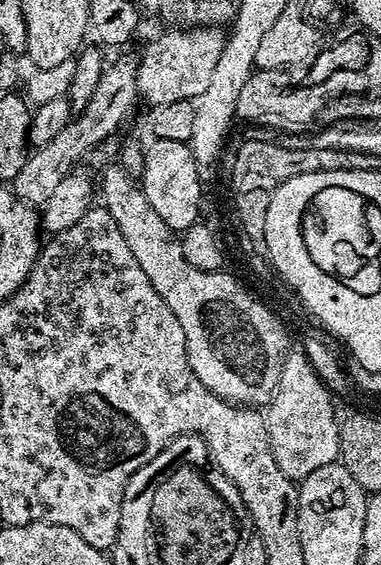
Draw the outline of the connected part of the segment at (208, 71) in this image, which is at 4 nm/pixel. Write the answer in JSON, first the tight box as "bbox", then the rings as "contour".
{"bbox":[136,23,226,107],"contour":[[[204,23],[199,27],[188,27],[192,29],[176,29],[173,33],[164,33],[161,37],[156,37],[152,42],[149,43],[148,46],[144,49],[144,55],[140,55],[138,59],[138,68],[136,70],[136,74],[138,75],[138,87],[140,88],[139,96],[141,98],[144,97],[149,101],[149,106],[155,107],[158,105],[165,105],[166,103],[178,103],[179,101],[192,101],[196,97],[202,95],[203,91],[205,91],[206,87],[210,87],[210,79],[214,79],[214,67],[218,67],[218,59],[222,55],[222,51],[224,50],[224,43],[226,40],[225,30],[220,30],[223,28],[217,27],[212,23]]]}

